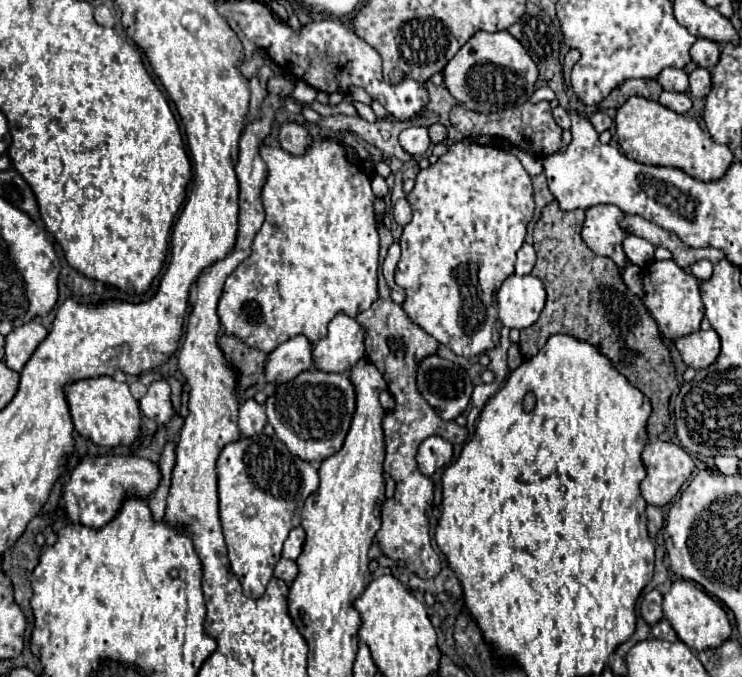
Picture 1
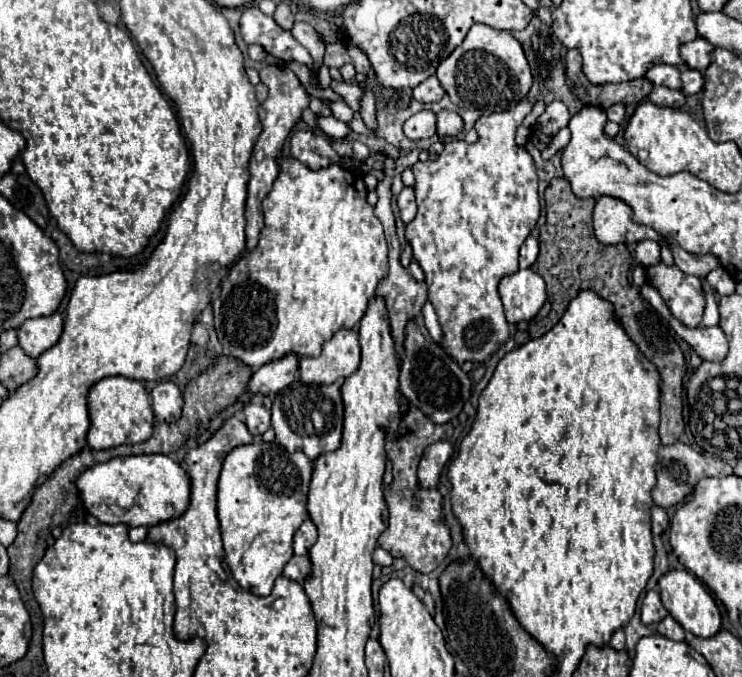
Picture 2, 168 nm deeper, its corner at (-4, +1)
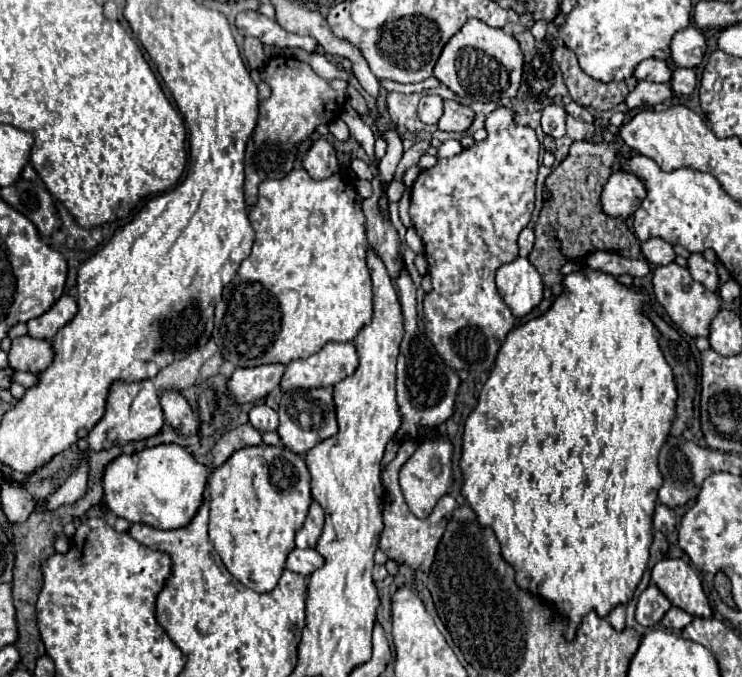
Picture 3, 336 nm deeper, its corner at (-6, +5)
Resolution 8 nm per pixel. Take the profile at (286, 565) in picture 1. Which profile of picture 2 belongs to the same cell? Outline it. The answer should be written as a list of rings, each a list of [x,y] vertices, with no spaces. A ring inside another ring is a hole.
[[[294,555],[286,565],[284,565],[284,577],[288,579],[294,579],[298,583],[304,583],[304,579],[310,575],[312,571],[312,563],[310,563],[310,557],[308,555]]]

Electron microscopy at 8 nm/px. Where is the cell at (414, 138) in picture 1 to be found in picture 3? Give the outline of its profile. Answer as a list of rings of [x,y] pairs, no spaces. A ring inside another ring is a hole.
[[[422,95],[418,103],[418,119],[426,125],[436,125],[442,115],[442,99],[438,95]]]

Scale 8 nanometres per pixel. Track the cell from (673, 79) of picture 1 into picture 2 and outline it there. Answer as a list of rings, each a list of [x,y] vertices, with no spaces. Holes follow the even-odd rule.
[[[658,63],[654,67],[650,67],[650,71],[646,71],[644,75],[646,79],[650,79],[650,83],[654,85],[664,85],[668,89],[680,89],[682,81],[680,81],[680,73],[674,65],[664,65],[664,63]]]

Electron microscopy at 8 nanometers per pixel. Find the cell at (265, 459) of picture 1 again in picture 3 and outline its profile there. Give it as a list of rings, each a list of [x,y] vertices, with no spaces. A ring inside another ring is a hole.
[[[256,445],[242,447],[232,453],[232,457],[220,465],[208,479],[210,493],[210,539],[214,549],[222,557],[226,569],[248,589],[258,593],[268,593],[276,587],[288,553],[294,549],[294,535],[302,527],[310,497],[310,473],[304,459],[278,445]]]

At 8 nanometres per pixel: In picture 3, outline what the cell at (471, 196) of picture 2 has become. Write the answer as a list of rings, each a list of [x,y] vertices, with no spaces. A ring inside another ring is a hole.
[[[508,107],[492,111],[486,117],[484,127],[488,137],[482,143],[474,143],[454,157],[440,159],[432,169],[424,169],[412,185],[410,199],[410,217],[426,247],[424,255],[432,279],[432,291],[424,299],[424,331],[438,355],[452,369],[472,371],[488,371],[494,365],[506,335],[514,329],[514,315],[498,295],[494,275],[498,267],[512,263],[518,257],[518,235],[528,225],[534,211],[540,155],[540,141],[536,139],[534,129],[518,125],[514,121],[514,111]]]

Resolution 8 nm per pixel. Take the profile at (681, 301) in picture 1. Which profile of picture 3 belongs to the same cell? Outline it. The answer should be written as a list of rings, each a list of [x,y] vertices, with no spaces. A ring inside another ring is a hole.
[[[676,263],[670,265],[662,265],[654,271],[654,295],[660,301],[660,305],[666,309],[666,313],[670,315],[670,319],[690,337],[706,337],[712,319],[716,317],[716,313],[720,311],[720,299],[716,293],[708,291],[702,283],[696,283],[686,267],[680,267]]]

